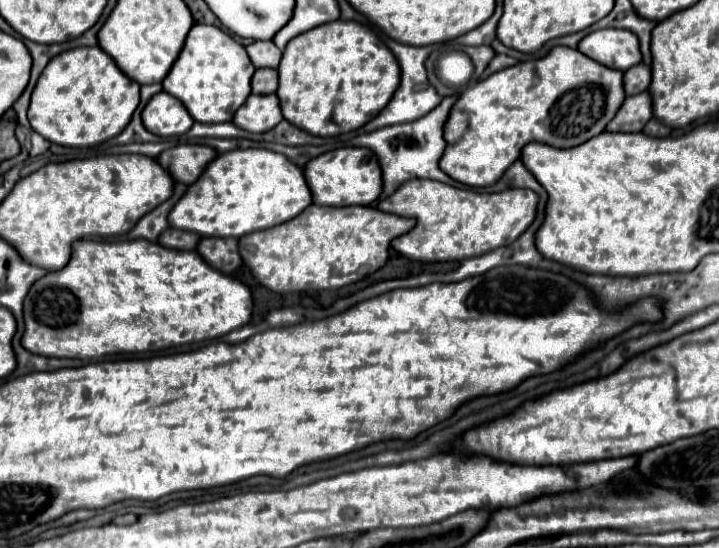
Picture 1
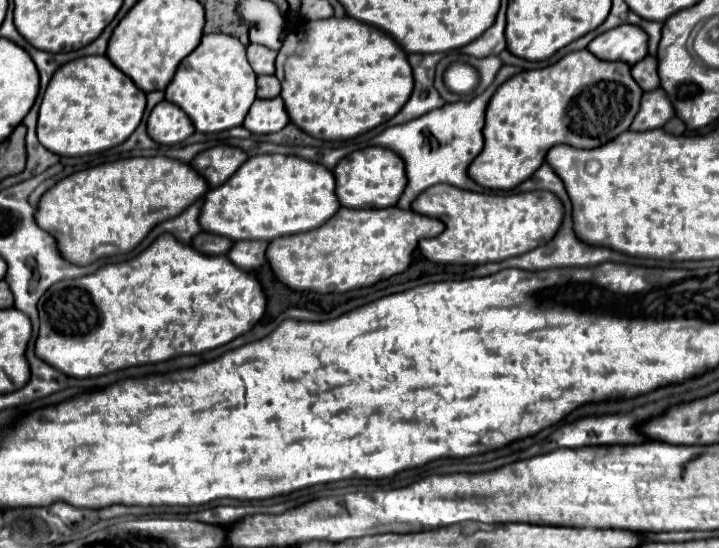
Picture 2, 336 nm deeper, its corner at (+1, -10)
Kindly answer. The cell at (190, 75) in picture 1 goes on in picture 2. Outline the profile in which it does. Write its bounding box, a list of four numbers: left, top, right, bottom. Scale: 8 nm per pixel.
[164,34,256,132]

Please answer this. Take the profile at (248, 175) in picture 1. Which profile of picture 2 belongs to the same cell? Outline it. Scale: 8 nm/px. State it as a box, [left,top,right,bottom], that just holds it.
[200,154,340,240]

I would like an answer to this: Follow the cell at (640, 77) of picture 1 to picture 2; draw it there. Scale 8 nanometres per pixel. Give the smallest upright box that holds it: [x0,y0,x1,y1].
[632,56,660,92]

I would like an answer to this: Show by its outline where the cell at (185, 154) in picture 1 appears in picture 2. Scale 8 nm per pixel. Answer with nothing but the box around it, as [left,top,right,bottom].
[192,146,248,188]

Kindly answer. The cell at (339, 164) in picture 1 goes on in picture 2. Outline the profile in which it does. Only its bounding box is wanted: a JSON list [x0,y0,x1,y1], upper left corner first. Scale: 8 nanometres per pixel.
[334,146,406,208]

